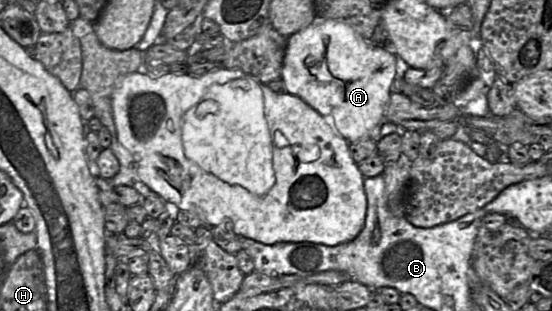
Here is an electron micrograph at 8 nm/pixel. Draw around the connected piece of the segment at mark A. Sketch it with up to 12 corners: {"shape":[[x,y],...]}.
{"shape":[[317,18],[287,37],[286,91],[347,142],[381,138],[394,53]]}

